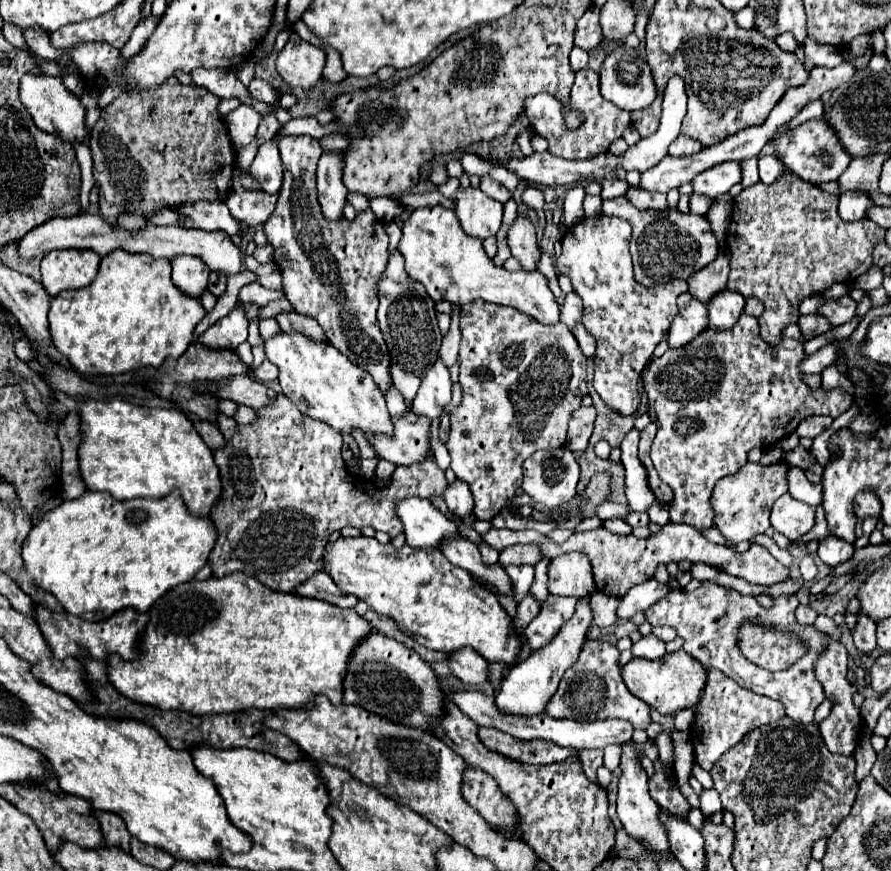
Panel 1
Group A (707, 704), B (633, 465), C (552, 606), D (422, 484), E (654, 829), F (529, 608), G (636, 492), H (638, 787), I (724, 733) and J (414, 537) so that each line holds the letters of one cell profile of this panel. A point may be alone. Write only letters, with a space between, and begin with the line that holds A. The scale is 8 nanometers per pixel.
A I
B G
C
D
E H
F
J

